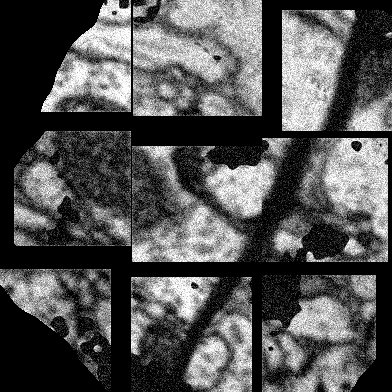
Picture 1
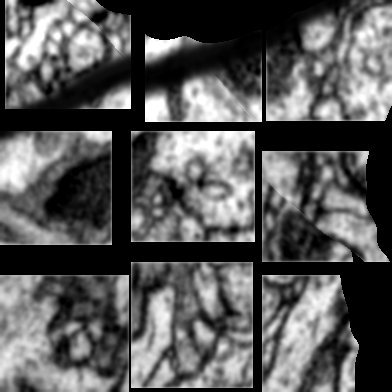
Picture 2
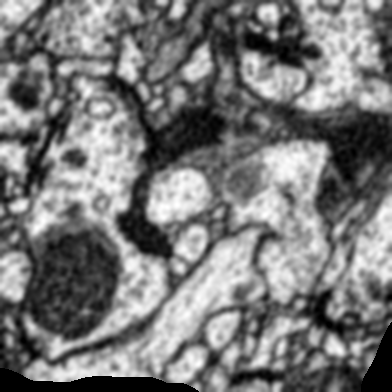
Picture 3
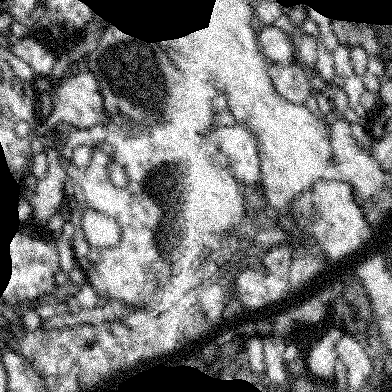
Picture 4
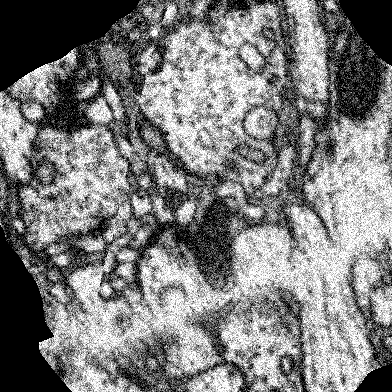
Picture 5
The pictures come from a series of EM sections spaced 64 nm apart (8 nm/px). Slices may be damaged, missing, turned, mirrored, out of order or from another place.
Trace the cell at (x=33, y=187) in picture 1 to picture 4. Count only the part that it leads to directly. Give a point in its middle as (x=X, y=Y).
(x=77, y=101)

